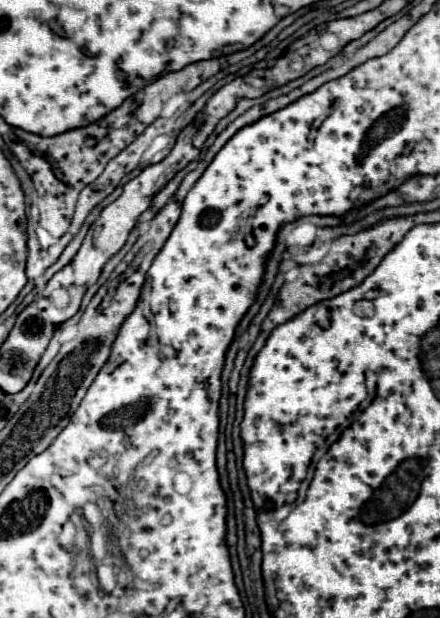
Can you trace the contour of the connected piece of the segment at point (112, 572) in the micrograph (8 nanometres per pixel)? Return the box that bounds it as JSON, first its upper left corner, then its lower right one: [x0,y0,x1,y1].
[96,565,117,592]

